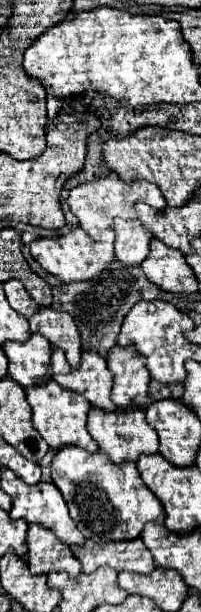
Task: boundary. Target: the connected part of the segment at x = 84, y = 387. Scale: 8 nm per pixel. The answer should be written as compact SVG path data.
M62 349L52 351L52 379L78 395L84 395L92 407L102 411L116 411L116 405L110 401L112 373L98 353L84 351L82 363L78 369L72 369L62 353Z

